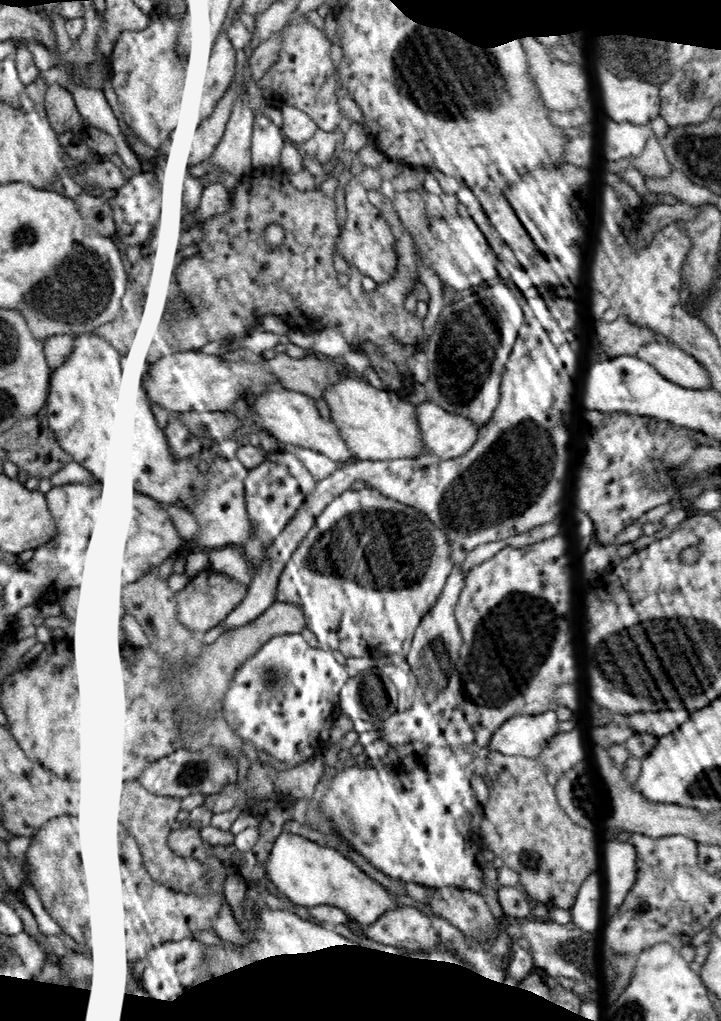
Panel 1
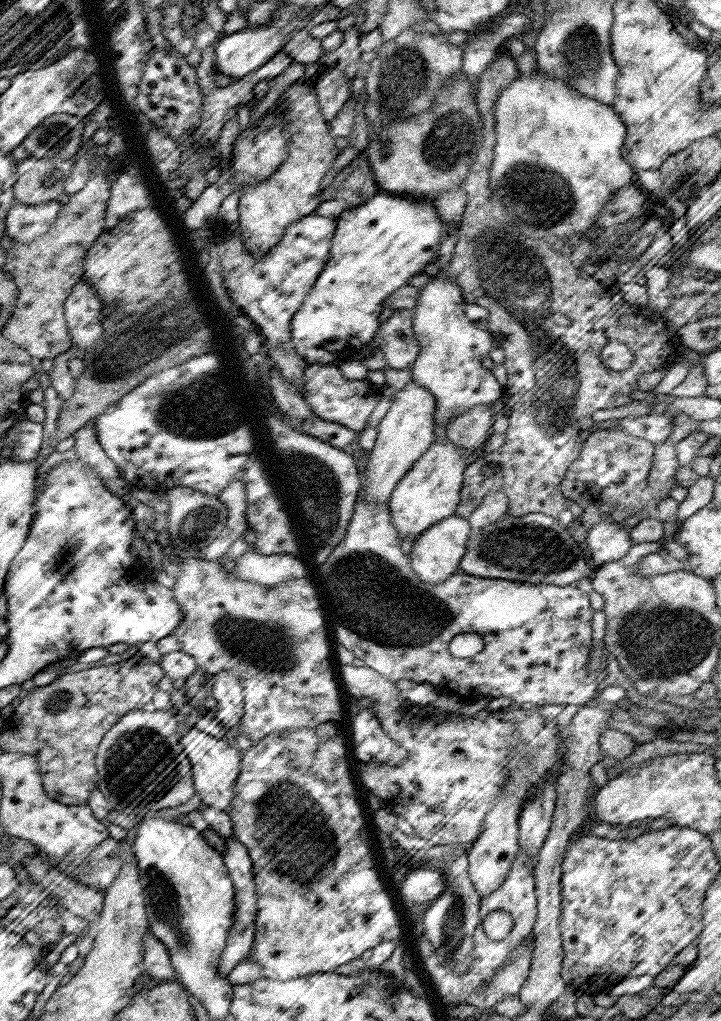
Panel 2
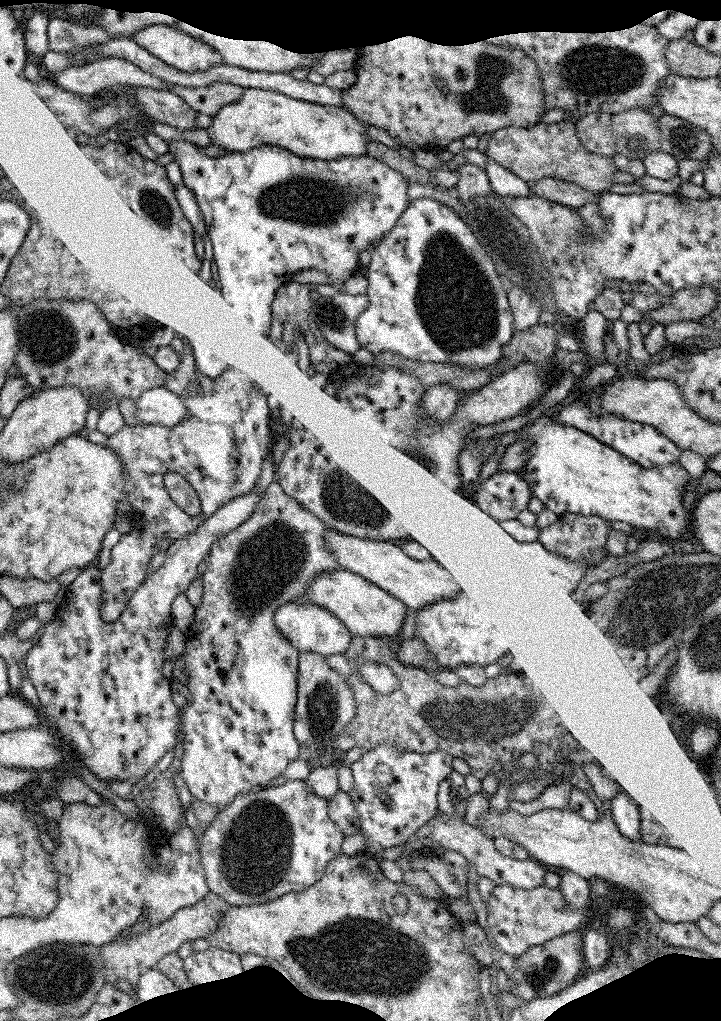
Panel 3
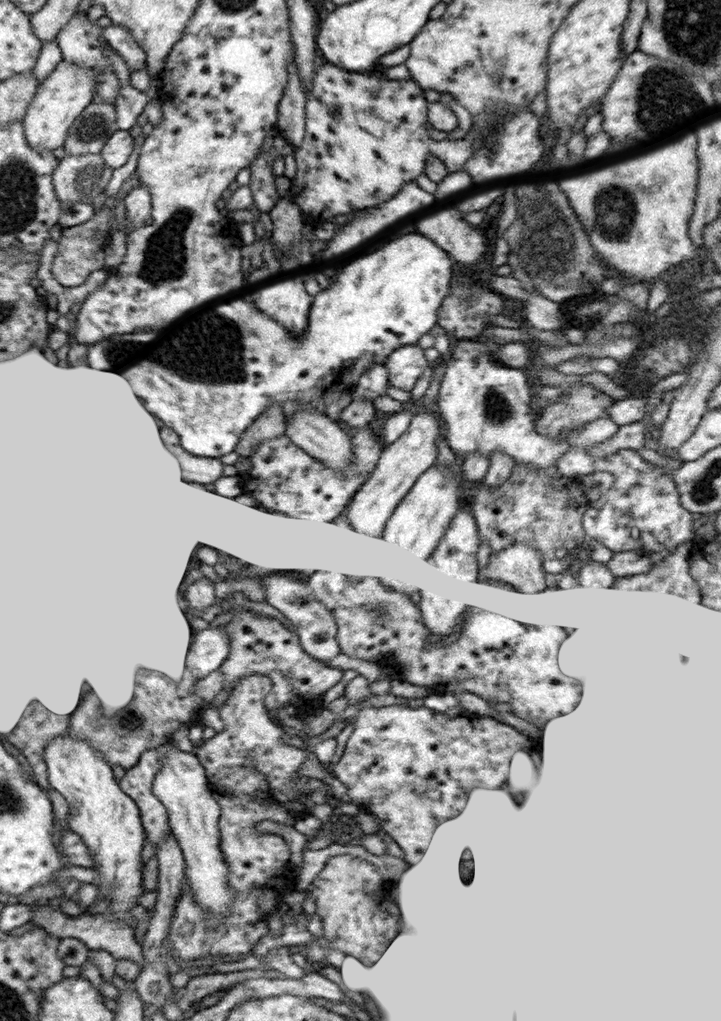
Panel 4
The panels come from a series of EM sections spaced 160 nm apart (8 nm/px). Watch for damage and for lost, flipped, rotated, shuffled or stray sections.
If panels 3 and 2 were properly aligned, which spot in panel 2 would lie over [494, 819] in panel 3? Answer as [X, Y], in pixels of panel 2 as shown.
[658, 389]

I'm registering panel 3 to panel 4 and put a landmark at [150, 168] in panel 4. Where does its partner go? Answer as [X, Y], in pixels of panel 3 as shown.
[642, 200]

